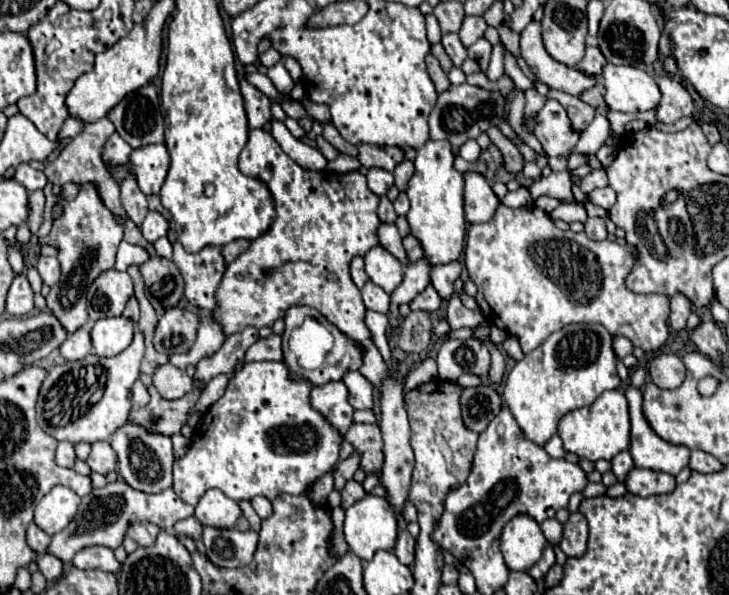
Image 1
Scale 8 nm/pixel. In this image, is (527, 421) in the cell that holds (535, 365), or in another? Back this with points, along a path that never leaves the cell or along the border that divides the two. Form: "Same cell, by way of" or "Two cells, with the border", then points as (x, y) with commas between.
Same cell, by way of (530, 417)

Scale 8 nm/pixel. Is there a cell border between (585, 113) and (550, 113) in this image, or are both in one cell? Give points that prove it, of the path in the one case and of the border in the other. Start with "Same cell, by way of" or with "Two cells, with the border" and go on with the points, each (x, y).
Two cells, with the border (547, 100), (550, 100), (552, 98), (557, 99), (566, 108), (569, 120), (572, 122), (572, 127), (577, 132), (581, 132)

